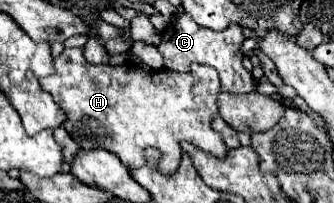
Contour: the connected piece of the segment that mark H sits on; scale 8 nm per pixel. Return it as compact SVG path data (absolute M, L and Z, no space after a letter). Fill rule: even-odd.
M65 49L57 59L55 59L55 69L57 73L39 79L41 87L49 91L55 99L55 103L65 111L67 123L63 125L69 135L79 143L81 149L93 151L93 149L105 149L111 151L121 159L123 165L129 169L139 169L145 165L145 149L153 147L161 153L161 159L155 163L155 169L163 175L175 173L175 169L181 163L181 141L189 141L195 147L215 155L223 157L227 155L227 147L223 143L223 137L211 127L211 119L219 115L217 107L217 95L219 95L219 75L213 67L207 65L191 65L191 71L187 73L177 73L171 69L161 69L161 71L147 71L139 67L137 63L125 63L117 67L109 65L91 65L83 57L83 49Z

